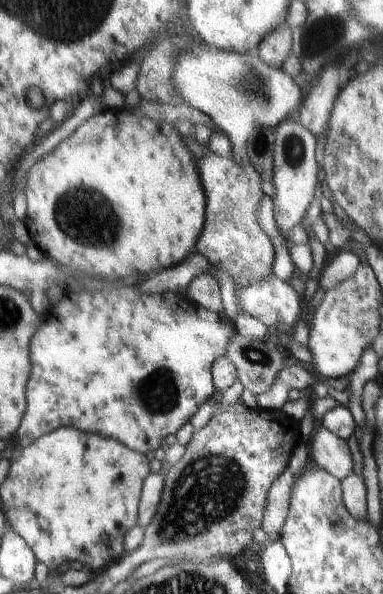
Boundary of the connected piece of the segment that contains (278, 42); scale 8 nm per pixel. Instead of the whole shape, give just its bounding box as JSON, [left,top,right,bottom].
[257,24,293,69]

